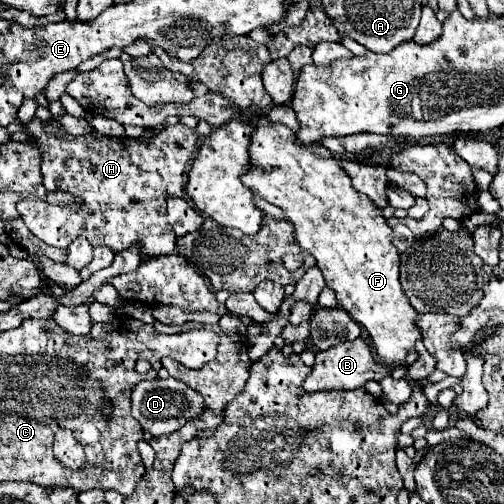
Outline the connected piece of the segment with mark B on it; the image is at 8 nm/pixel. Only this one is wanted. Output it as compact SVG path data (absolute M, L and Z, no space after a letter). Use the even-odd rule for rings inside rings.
M357 338L347 344L337 344L335 348L329 348L325 352L315 354L315 366L311 376L305 380L303 388L307 392L319 392L319 390L355 390L361 388L369 380L383 380L385 376L391 374L391 368L377 362L375 356L371 354L371 348L367 346L365 340Z

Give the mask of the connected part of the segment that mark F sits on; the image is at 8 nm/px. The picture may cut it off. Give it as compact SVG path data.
M259 116L257 124L255 124L255 128L253 128L253 132L251 132L251 162L249 162L249 164L251 164L251 168L241 176L241 182L243 182L255 196L259 196L259 198L263 198L263 200L267 200L267 202L279 206L279 208L285 212L285 218L287 218L287 220L293 224L293 228L295 228L295 240L299 242L299 246L301 246L303 250L307 250L307 252L311 252L311 254L315 256L317 266L319 266L319 270L323 272L323 276L325 276L325 280L327 280L327 286L335 290L339 304L345 308L345 312L347 312L355 322L363 324L363 328L369 332L377 356L383 358L385 364L393 366L393 374L391 374L391 376L393 376L395 380L405 378L405 374L407 374L405 356L407 356L407 352L415 346L415 342L421 340L421 332L419 332L419 328L415 326L417 312L415 312L415 308L409 306L409 300L407 300L407 296L403 294L401 284L399 284L399 252L397 252L397 248L395 248L393 242L391 242L393 232L391 232L391 228L387 226L387 220L383 218L383 210L379 210L375 204L371 204L369 196L357 192L357 190L351 186L351 178L347 176L347 172L343 172L343 168L339 168L339 162L331 156L331 152L329 152L325 146L321 146L321 144L309 144L309 146L297 144L297 138L295 138L295 132L293 132L293 130L289 130L289 128L287 128L285 124L281 124L281 122L269 122L265 116Z

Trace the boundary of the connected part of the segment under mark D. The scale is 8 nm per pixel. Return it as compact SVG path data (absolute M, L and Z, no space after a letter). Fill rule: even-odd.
M155 378L155 380L147 380L147 382L139 382L133 388L133 416L135 420L141 424L143 432L149 432L153 436L169 436L175 430L179 430L185 422L201 416L205 412L205 404L203 398L199 396L199 392L195 392L193 388L189 388L187 384L183 384L177 378Z

